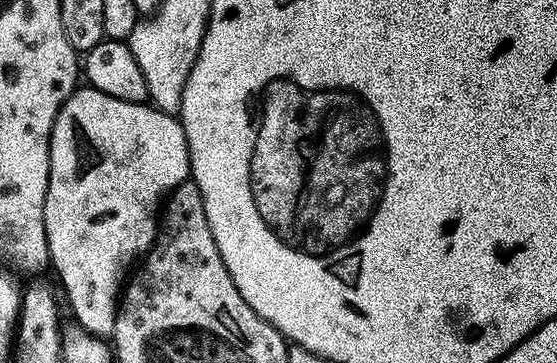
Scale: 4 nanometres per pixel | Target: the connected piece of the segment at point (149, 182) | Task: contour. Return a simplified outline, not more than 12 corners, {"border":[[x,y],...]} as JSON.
{"border":[[89,85],[57,112],[47,252],[74,321],[121,280],[191,157],[183,124]]}

